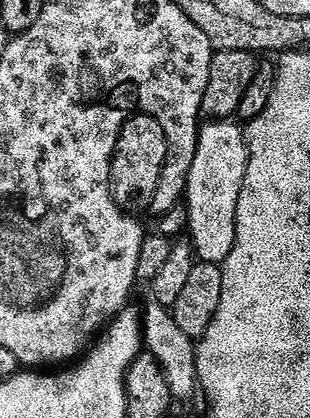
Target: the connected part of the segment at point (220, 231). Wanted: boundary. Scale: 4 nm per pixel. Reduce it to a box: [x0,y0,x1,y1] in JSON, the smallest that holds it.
[183,120,249,264]

